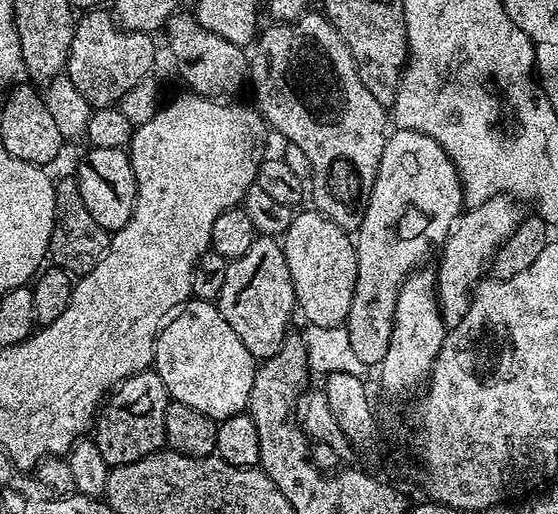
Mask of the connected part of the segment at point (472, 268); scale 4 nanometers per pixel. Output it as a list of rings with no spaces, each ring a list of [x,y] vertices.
[[[495,194],[494,198],[486,203],[470,206],[451,229],[450,237],[442,243],[442,259],[439,260],[438,266],[436,265],[436,273],[438,306],[442,309],[442,319],[446,321],[447,327],[457,326],[458,321],[468,312],[470,295],[474,293],[474,287],[483,281],[488,267],[494,261],[494,253],[522,225],[524,213],[522,214],[521,208],[523,209],[515,199],[504,194]]]

